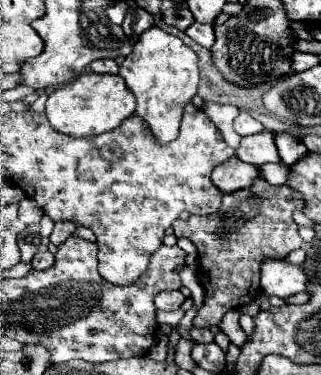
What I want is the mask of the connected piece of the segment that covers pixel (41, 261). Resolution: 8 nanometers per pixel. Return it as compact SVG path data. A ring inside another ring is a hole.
M45 251L45 253L37 253L35 257L33 257L33 261L31 261L31 267L33 269L49 269L51 265L53 265L53 261L55 261L55 257L53 257L53 253L51 251Z

